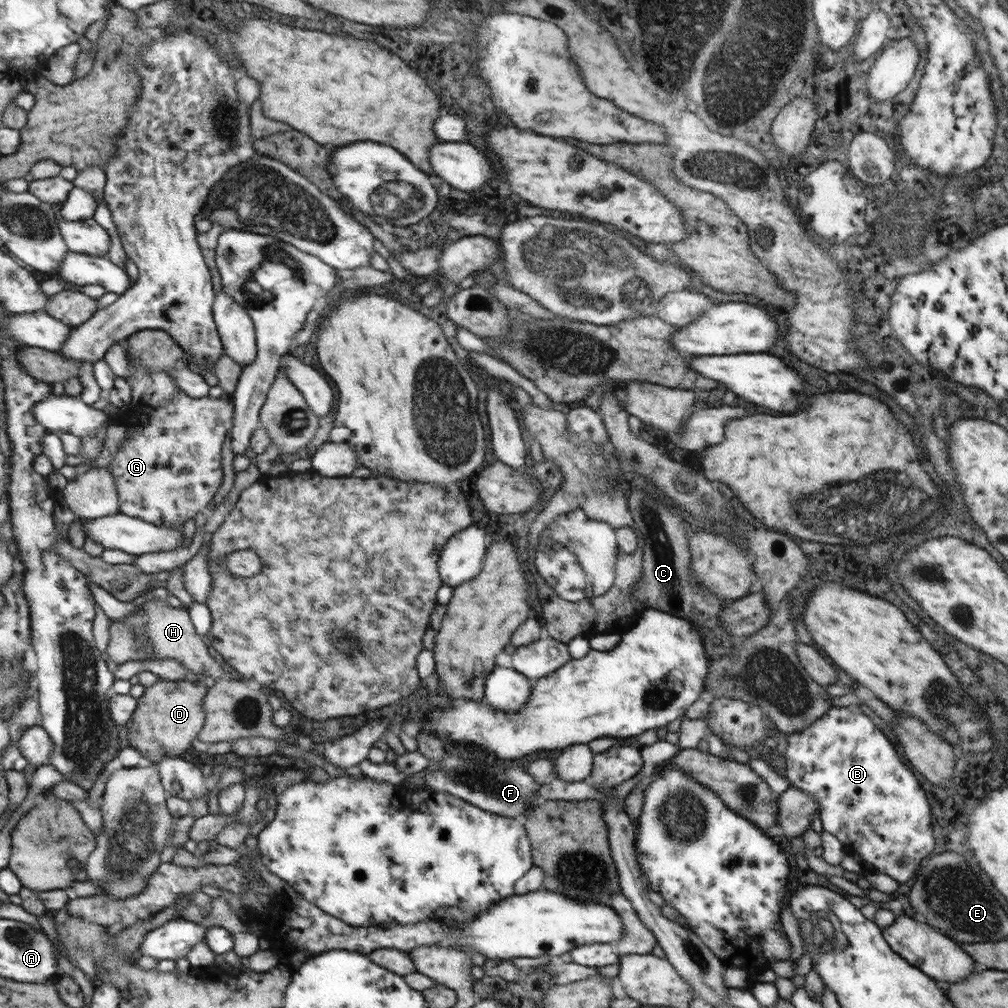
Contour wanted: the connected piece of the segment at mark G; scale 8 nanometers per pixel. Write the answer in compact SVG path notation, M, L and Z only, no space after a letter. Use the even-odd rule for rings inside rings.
M186 391L170 397L166 405L135 404L128 413L133 419L124 420L132 423L132 435L124 449L120 449L109 470L113 475L120 494L120 510L135 518L168 529L184 529L200 514L208 511L218 490L224 484L224 444L236 427L236 404L233 396L223 398L194 398Z

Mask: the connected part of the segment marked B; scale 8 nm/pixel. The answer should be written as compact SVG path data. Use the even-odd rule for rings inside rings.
M830 707L826 715L799 733L787 735L787 780L790 786L806 792L818 804L824 831L834 834L847 853L856 854L874 871L884 872L898 883L914 876L922 860L934 850L930 806L912 770L900 760L892 742L888 740L864 713L850 708Z

